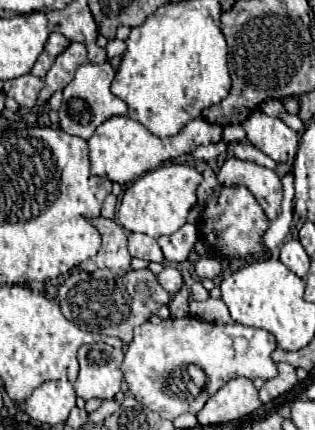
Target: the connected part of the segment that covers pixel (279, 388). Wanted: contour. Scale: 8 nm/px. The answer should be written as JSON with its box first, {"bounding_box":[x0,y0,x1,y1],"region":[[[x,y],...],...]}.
{"bounding_box":[259,363,299,404],"region":[[[277,363],[277,367],[279,367],[279,375],[273,379],[267,379],[259,390],[259,398],[263,404],[274,401],[279,395],[291,391],[299,383],[293,365]]]}

